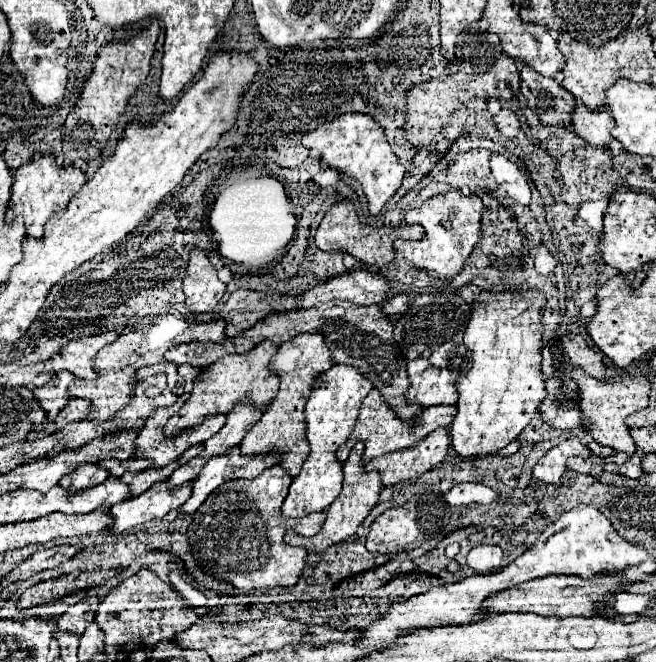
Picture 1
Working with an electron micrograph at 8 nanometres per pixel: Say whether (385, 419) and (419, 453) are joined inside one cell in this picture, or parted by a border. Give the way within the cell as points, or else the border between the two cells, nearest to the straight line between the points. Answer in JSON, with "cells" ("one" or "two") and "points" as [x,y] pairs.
{"cells":"two","points":[[364,464],[384,454],[412,448],[422,438],[426,438],[428,434],[434,432],[436,428],[448,428]]}

